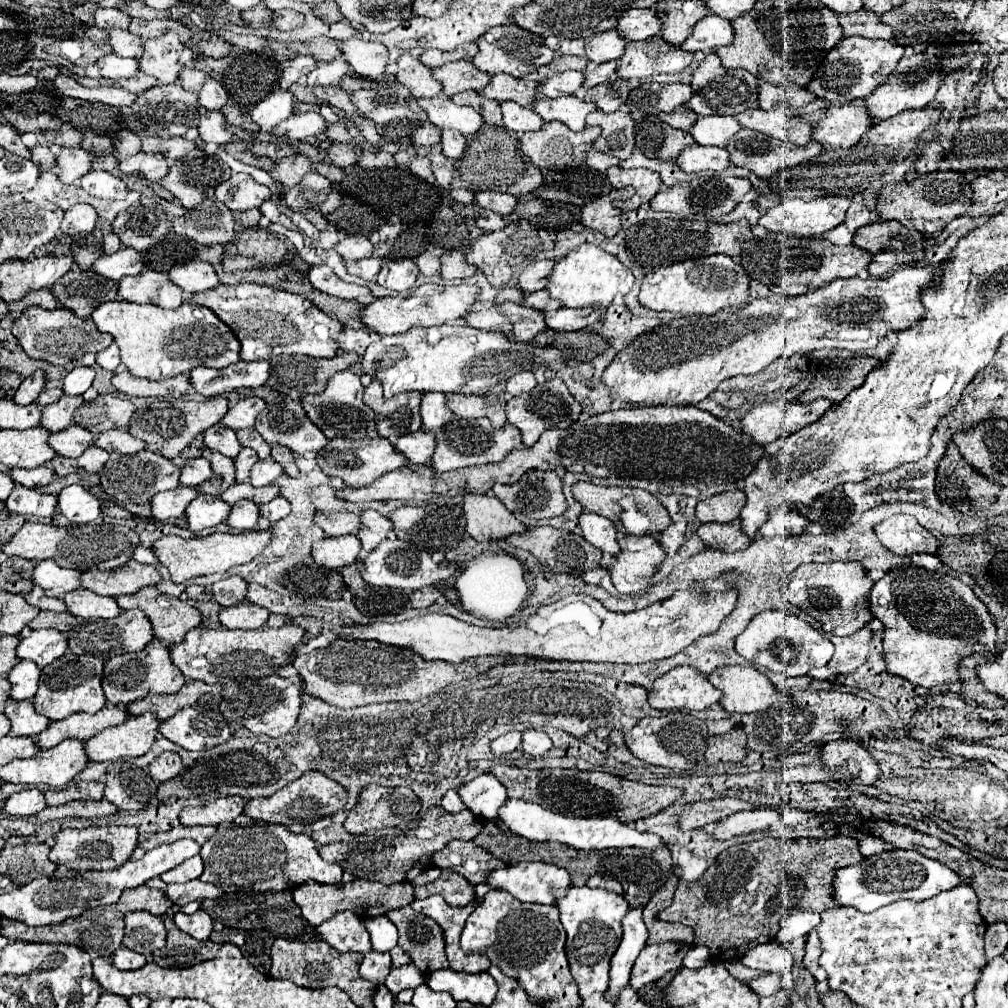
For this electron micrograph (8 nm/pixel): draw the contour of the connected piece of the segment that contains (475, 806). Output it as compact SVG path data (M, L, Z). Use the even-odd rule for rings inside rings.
M481 774L457 792L473 814L487 820L497 818L497 810L507 802L507 788L493 774Z

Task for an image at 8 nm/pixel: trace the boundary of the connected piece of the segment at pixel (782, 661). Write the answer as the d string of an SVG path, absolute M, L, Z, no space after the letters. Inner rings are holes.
M765 610L757 614L745 632L735 638L735 650L759 668L783 672L789 676L803 676L813 668L829 664L833 658L833 644L825 634L815 630L809 622L781 610Z

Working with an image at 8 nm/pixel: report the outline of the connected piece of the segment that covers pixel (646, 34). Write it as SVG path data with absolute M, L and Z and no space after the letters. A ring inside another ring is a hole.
M627 10L621 16L617 30L627 40L647 40L661 34L663 22L655 10Z

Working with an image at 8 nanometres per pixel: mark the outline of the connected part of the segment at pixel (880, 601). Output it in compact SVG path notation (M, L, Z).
M913 564L893 568L885 578L873 584L869 594L871 612L885 624L883 634L883 656L887 660L887 670L891 674L903 676L911 684L933 688L939 684L959 682L959 664L963 658L971 654L981 654L989 660L997 656L997 626L995 618L989 614L989 608L975 592L957 580L955 574L937 574L925 568L917 568Z

